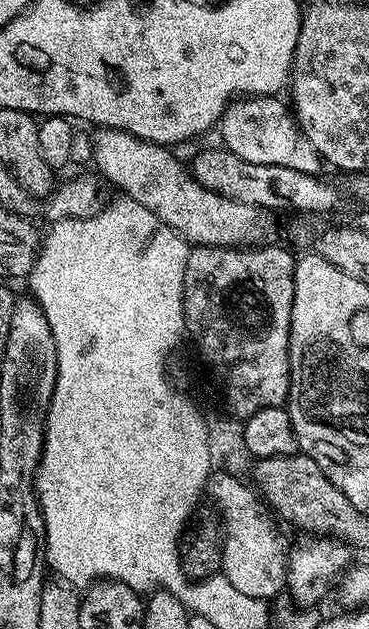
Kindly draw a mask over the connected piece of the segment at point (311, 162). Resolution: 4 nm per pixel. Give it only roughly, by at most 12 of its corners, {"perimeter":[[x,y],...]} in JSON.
{"perimeter":[[234,100],[220,144],[247,163],[320,174],[290,106]]}

